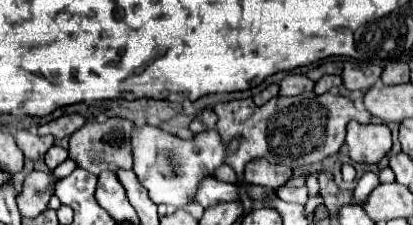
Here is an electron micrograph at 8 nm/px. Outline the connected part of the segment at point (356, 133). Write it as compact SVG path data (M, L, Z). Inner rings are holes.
M351 121L347 125L347 145L349 145L349 157L357 163L379 163L391 149L391 131L387 125L375 125L367 123L361 125L357 121Z

